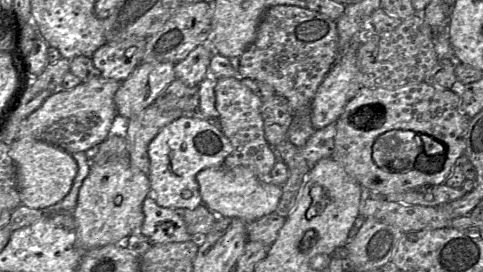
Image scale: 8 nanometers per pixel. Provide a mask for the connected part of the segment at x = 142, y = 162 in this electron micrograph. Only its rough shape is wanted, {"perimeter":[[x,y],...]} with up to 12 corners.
{"perimeter":[[144,109],[128,121],[127,145],[134,167],[149,174],[148,146],[167,124],[198,114]]}

